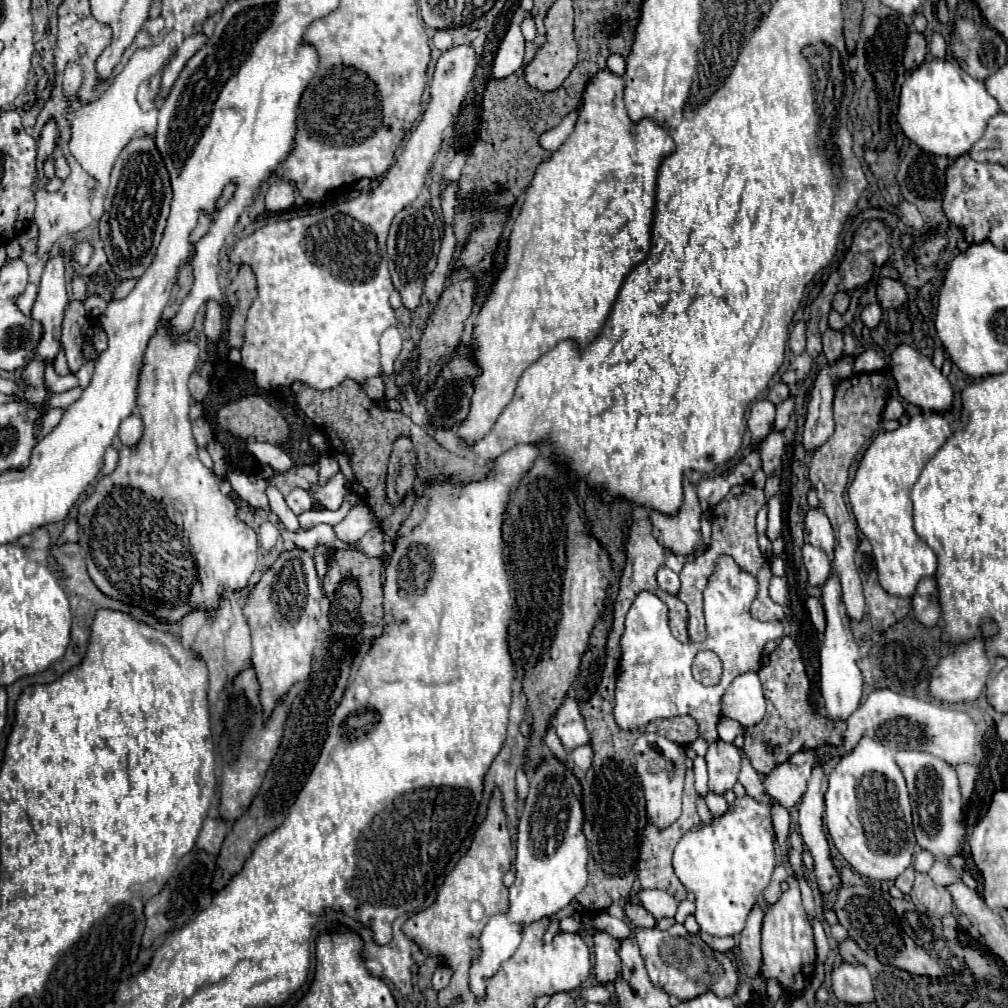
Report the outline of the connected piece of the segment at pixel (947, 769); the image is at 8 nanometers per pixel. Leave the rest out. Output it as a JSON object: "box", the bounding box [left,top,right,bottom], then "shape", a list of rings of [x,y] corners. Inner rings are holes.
{"box":[896,750,966,866],"shape":[[[902,750],[902,752],[898,752],[896,754],[896,764],[900,766],[900,770],[904,772],[904,778],[906,778],[906,784],[908,784],[908,792],[910,792],[910,802],[912,802],[912,807],[910,804],[910,814],[914,816],[914,829],[912,824],[912,830],[914,830],[914,834],[916,834],[916,842],[920,844],[920,848],[922,850],[928,850],[932,856],[934,856],[934,860],[940,860],[942,864],[946,864],[946,866],[950,866],[950,856],[956,856],[956,854],[960,854],[960,850],[962,850],[962,840],[964,840],[964,824],[962,824],[962,794],[966,794],[966,792],[962,792],[964,790],[964,786],[962,786],[962,782],[960,782],[958,786],[958,778],[956,778],[956,774],[958,777],[958,772],[952,768],[952,766],[948,766],[944,760],[940,760],[940,758],[936,758],[936,756],[932,756],[932,754],[924,754],[924,752],[918,752],[918,750]]]}

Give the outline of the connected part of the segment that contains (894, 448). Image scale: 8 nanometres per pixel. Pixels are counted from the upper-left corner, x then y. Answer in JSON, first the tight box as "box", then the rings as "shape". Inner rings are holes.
{"box":[848,412,950,598],"shape":[[[920,412],[898,430],[880,432],[864,452],[848,488],[858,528],[872,544],[880,584],[890,594],[910,598],[916,592],[916,584],[936,572],[936,554],[912,526],[912,500],[908,492],[916,484],[918,476],[908,478],[908,474],[914,468],[922,468],[950,438],[950,434],[946,418],[936,412]]]}

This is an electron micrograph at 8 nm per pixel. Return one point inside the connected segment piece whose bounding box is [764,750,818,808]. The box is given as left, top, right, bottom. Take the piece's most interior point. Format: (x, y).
(787, 783)

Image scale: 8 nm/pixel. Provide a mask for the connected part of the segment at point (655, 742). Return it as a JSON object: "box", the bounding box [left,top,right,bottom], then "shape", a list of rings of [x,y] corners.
{"box":[632,732,686,828],"shape":[[[644,732],[636,738],[632,750],[636,758],[636,772],[640,776],[644,796],[646,796],[648,818],[660,828],[670,826],[682,814],[682,786],[684,786],[684,772],[686,772],[684,748],[660,734]]]}

